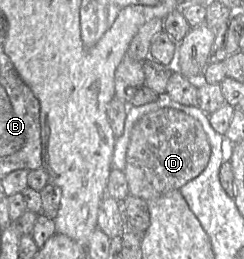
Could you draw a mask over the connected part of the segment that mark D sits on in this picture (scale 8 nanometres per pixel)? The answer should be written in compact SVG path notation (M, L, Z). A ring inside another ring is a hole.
M162 108L141 117L133 126L126 153L125 176L129 195L149 200L198 177L207 167L211 145L201 123L173 108Z

